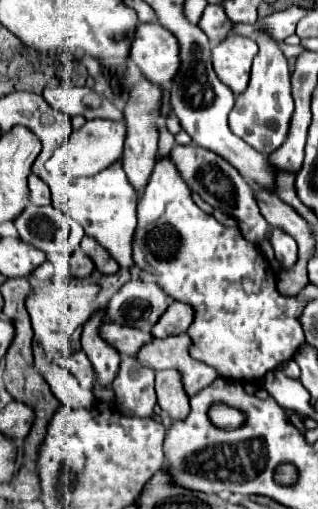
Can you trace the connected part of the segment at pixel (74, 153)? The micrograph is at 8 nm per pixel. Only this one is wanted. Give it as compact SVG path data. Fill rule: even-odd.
M91 119L81 129L73 131L69 141L65 143L67 161L63 165L63 173L69 177L91 177L101 169L109 167L117 161L123 153L123 139L125 139L125 123L123 121L109 121L109 119Z

